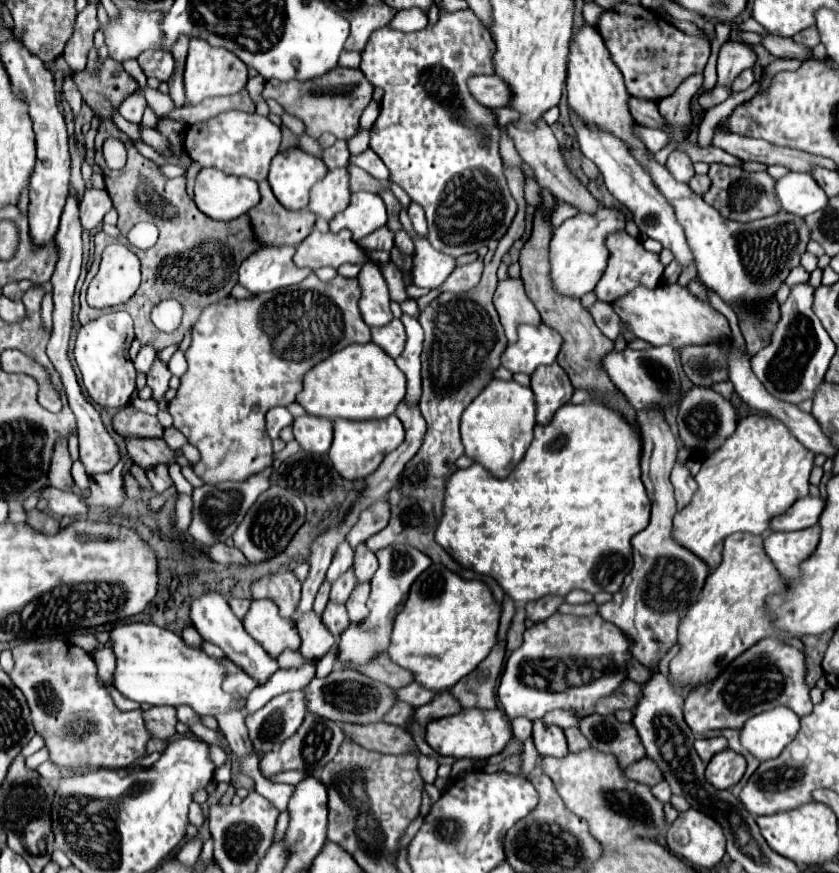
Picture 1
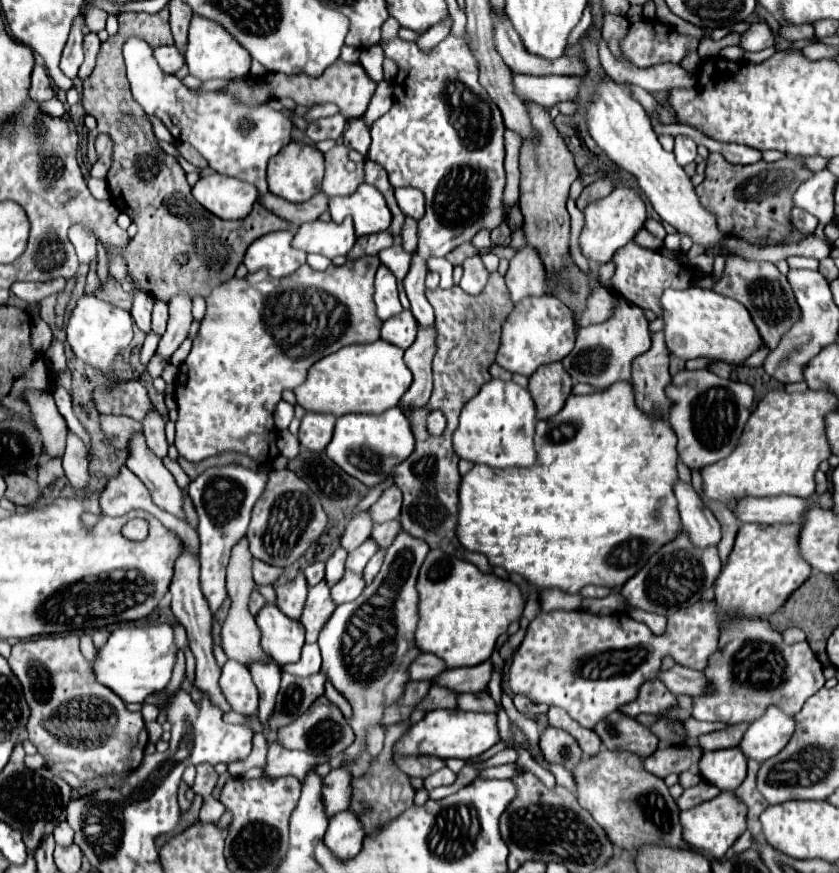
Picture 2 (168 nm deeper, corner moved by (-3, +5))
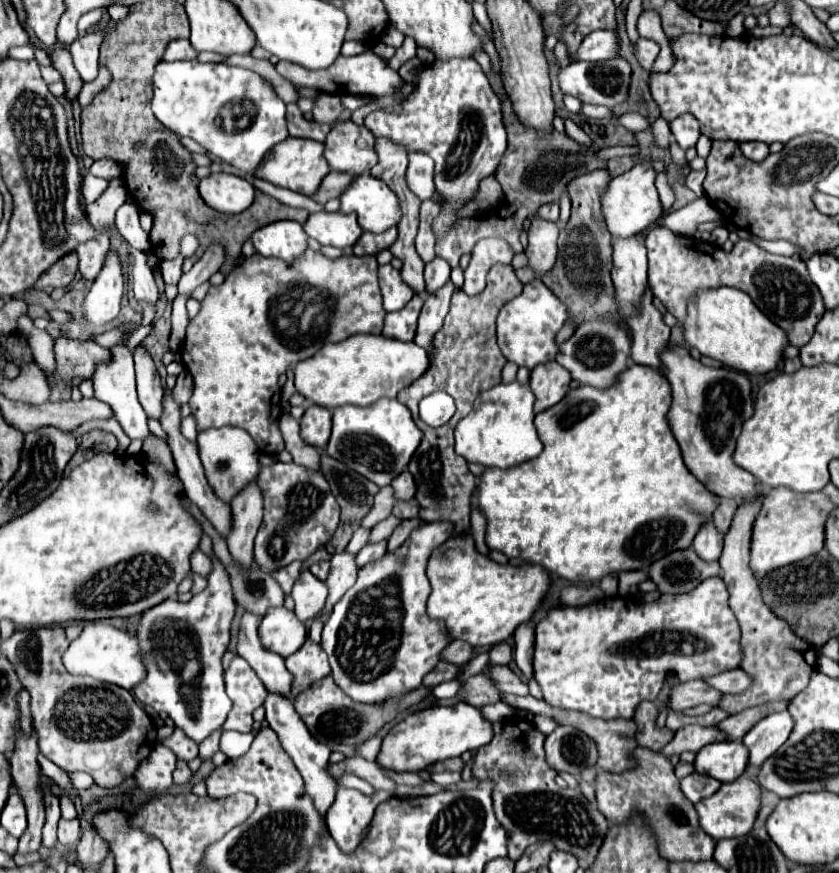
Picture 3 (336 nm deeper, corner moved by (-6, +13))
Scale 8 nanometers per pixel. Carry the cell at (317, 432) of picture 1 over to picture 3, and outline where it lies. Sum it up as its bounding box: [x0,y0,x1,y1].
[301,405,331,449]

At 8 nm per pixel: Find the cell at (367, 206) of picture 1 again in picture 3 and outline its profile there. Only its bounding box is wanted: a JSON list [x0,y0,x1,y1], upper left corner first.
[341,173,401,233]

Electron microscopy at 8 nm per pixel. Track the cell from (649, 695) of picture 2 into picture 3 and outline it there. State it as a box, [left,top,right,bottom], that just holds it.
[667,681,721,711]

